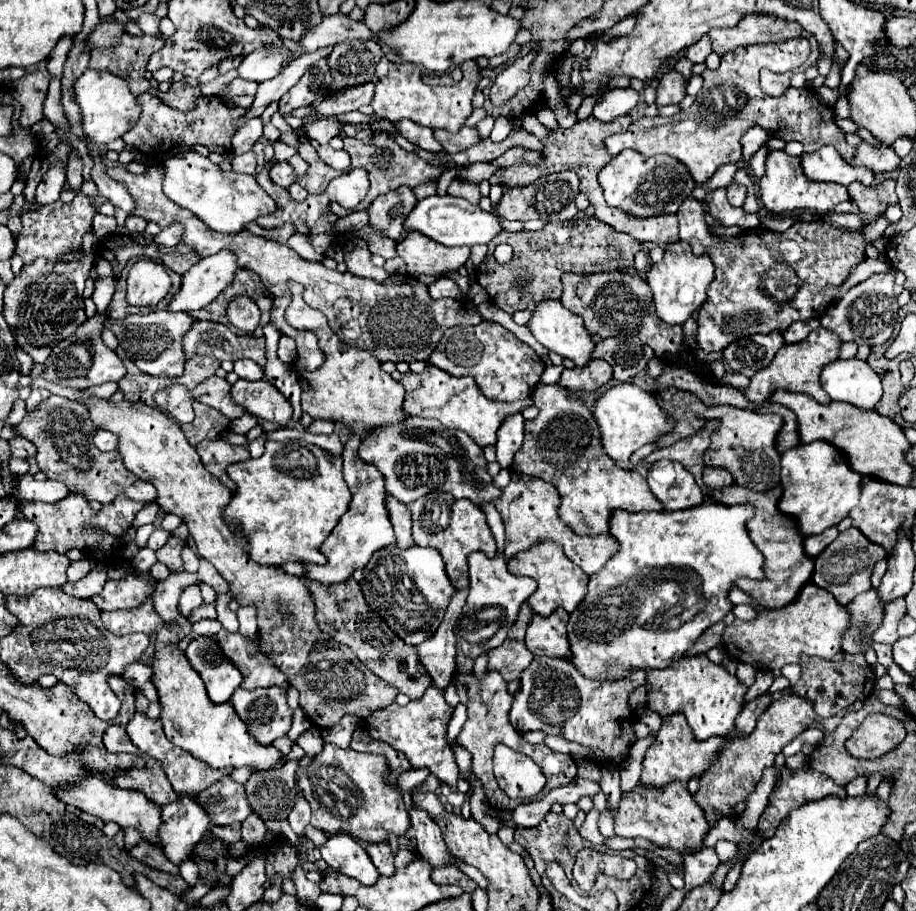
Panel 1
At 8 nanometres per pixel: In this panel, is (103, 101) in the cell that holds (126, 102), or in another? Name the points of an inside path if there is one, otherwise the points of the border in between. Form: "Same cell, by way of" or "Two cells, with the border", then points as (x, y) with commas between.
Same cell, by way of (114, 102)

